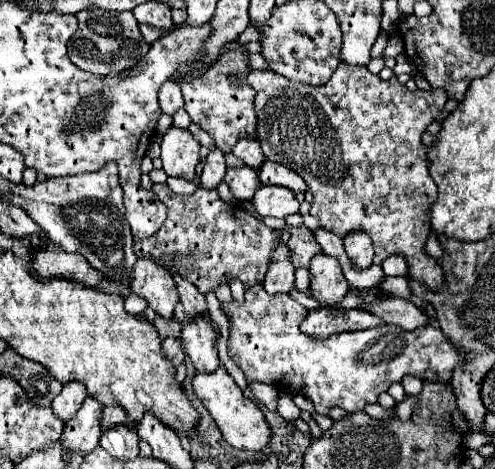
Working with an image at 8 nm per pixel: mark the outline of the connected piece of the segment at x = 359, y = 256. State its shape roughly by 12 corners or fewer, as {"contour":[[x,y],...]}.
{"contour":[[363,231],[345,235],[345,253],[357,267],[367,269],[375,251]]}

